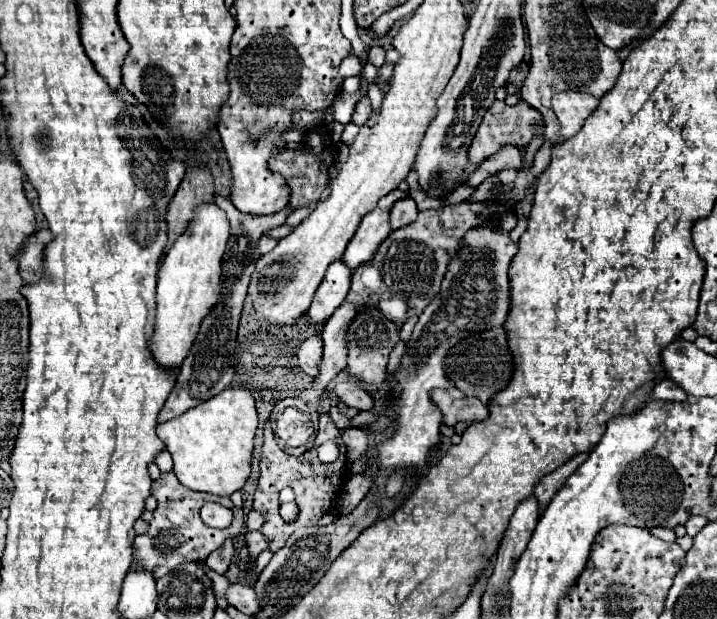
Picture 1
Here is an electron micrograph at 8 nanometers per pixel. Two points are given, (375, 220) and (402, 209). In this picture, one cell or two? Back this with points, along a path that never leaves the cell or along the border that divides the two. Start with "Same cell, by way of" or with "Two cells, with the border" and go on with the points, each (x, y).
Two cells, with the border (392, 229), (392, 226), (390, 225), (389, 212), (391, 211), (393, 204), (397, 200), (401, 200), (401, 198), (406, 197), (407, 194)

